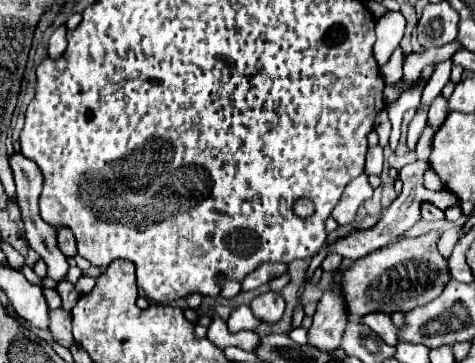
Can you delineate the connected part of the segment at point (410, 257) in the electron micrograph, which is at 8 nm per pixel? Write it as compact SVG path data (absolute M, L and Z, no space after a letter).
M432 230L418 238L402 238L368 256L356 260L350 268L342 272L340 288L346 298L346 308L350 314L370 314L370 312L408 312L416 306L424 306L444 290L450 280L448 258L444 258L436 244L440 240L440 230Z

